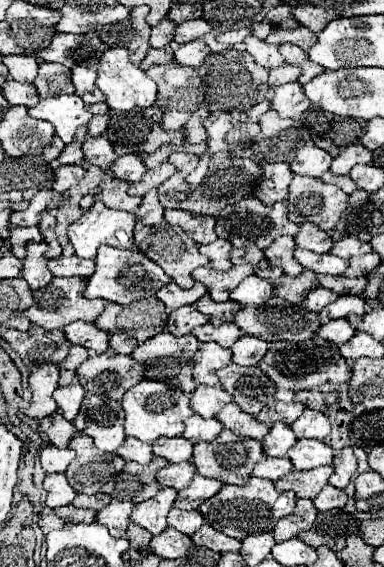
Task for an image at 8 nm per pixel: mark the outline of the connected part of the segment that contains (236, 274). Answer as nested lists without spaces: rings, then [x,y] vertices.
[[[235,265],[229,271],[213,271],[211,267],[199,267],[197,271],[193,271],[193,277],[203,283],[209,289],[213,301],[219,303],[227,301],[229,293],[249,275],[253,275],[251,265]]]

